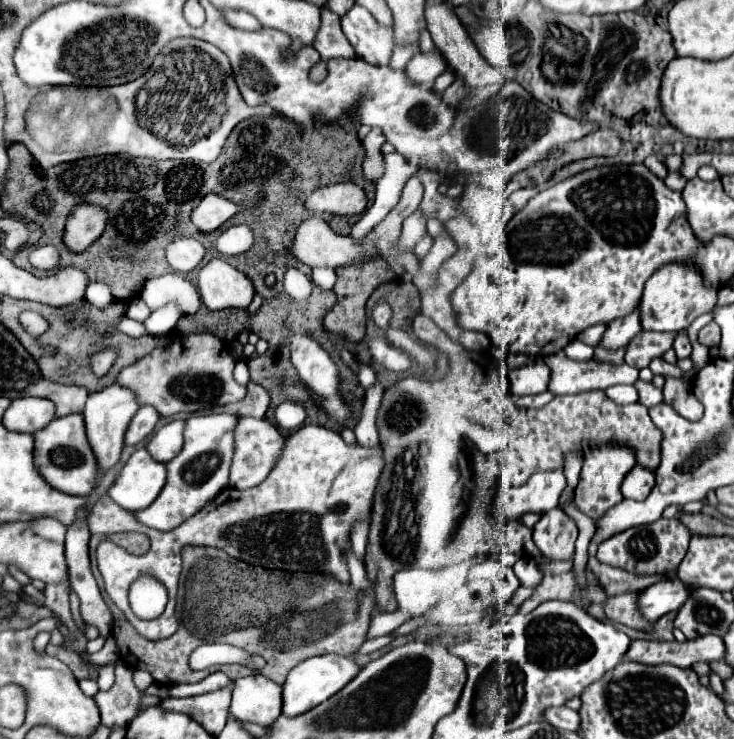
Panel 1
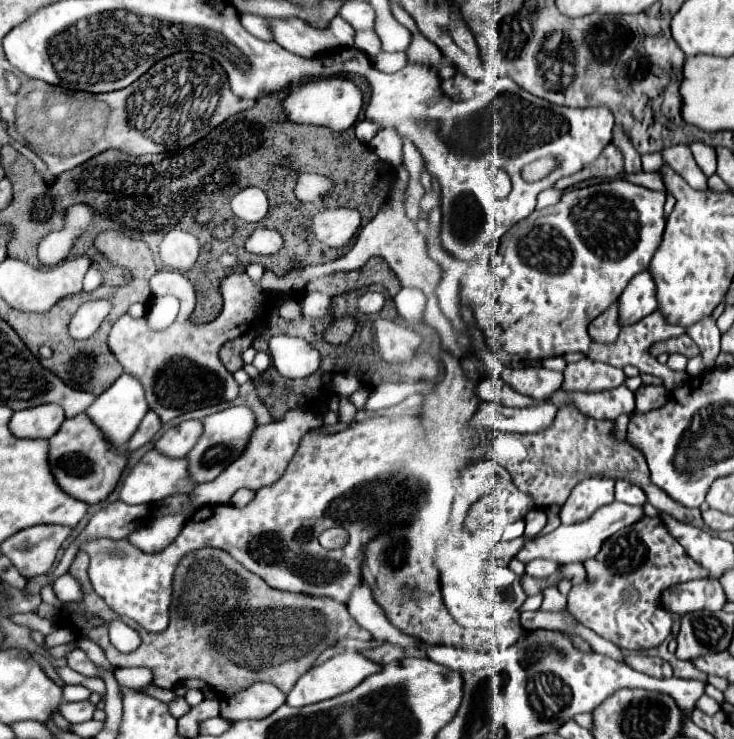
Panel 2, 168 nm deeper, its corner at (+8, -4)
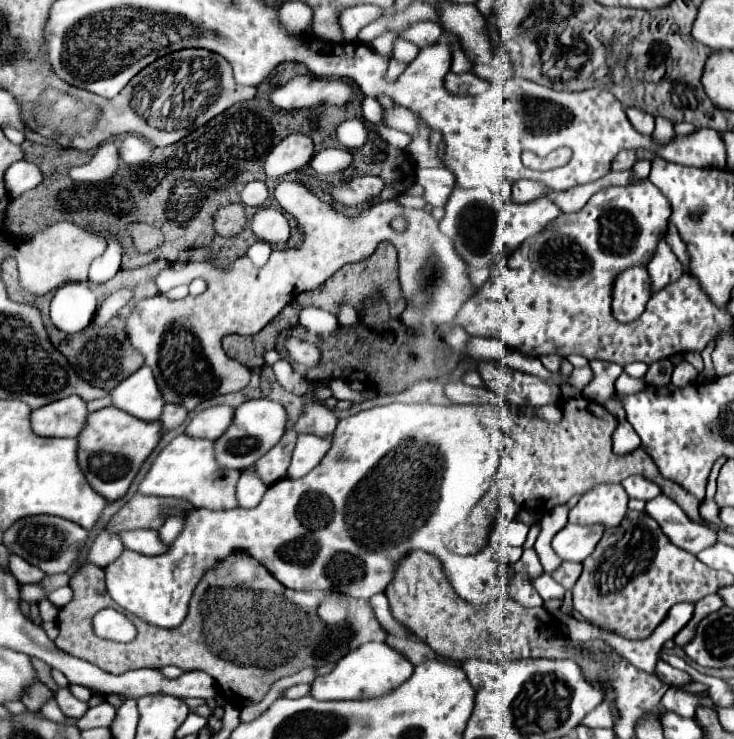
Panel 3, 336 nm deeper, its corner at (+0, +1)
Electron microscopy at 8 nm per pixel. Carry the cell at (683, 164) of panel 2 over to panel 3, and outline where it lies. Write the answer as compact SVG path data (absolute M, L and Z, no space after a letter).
M658 118L658 120L656 120L654 134L652 134L652 138L656 140L656 144L668 144L668 140L672 140L672 136L676 136L674 126L672 126L668 120Z

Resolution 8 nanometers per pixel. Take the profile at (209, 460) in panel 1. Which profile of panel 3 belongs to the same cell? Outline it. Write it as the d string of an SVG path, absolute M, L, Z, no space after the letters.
M246 400L240 404L236 410L236 416L232 424L228 426L228 432L220 436L220 440L214 440L216 444L216 462L222 468L232 468L232 470L244 470L250 464L254 464L260 456L264 456L284 434L286 430L286 410L282 404L274 400Z

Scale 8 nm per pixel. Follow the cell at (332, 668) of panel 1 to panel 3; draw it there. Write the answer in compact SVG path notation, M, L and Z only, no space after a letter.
M368 642L356 650L350 650L344 658L338 660L336 668L328 674L316 676L310 688L310 696L316 700L358 700L358 698L374 698L384 696L398 684L402 684L414 666L396 650L392 650L384 642Z

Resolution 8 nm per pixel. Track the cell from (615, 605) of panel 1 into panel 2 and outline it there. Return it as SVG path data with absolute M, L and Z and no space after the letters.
M642 517L630 527L614 533L610 539L604 541L598 557L584 561L584 567L588 577L580 587L570 589L566 609L574 615L578 623L592 629L602 639L612 641L620 649L630 649L630 651L650 649L660 645L664 639L668 639L672 627L672 611L660 605L660 595L666 589L684 581L710 577L710 573L704 567L700 567L692 557L686 555L686 551L680 547L678 541L672 541L668 529L664 529L662 521L656 517Z

